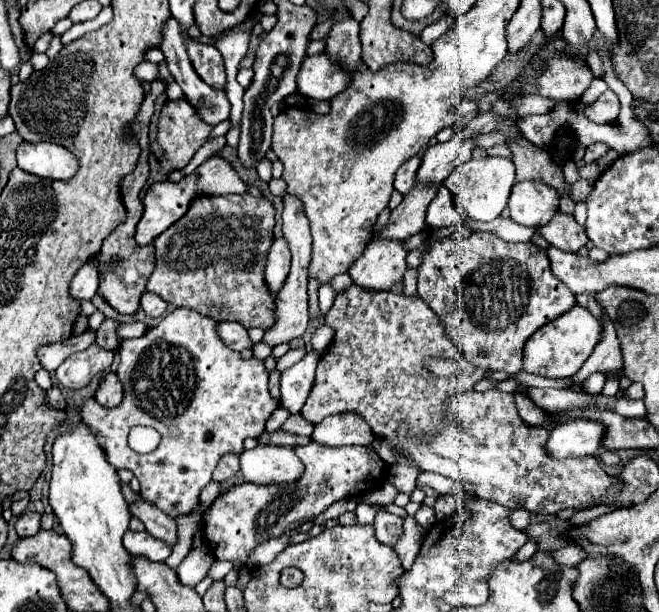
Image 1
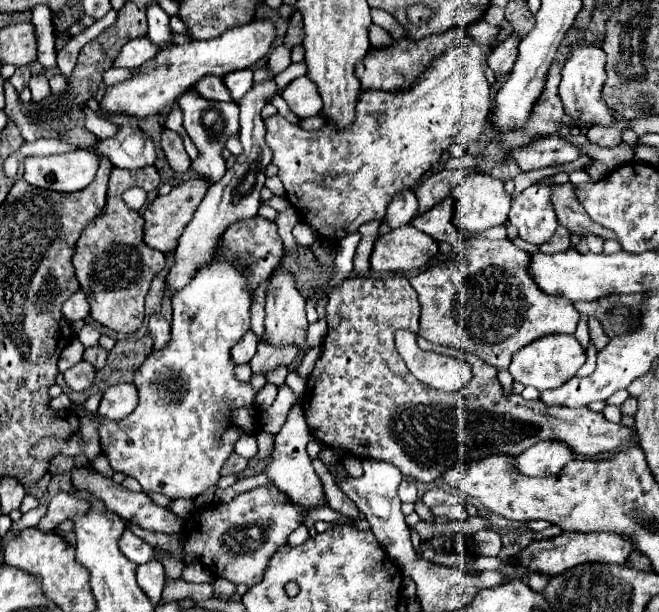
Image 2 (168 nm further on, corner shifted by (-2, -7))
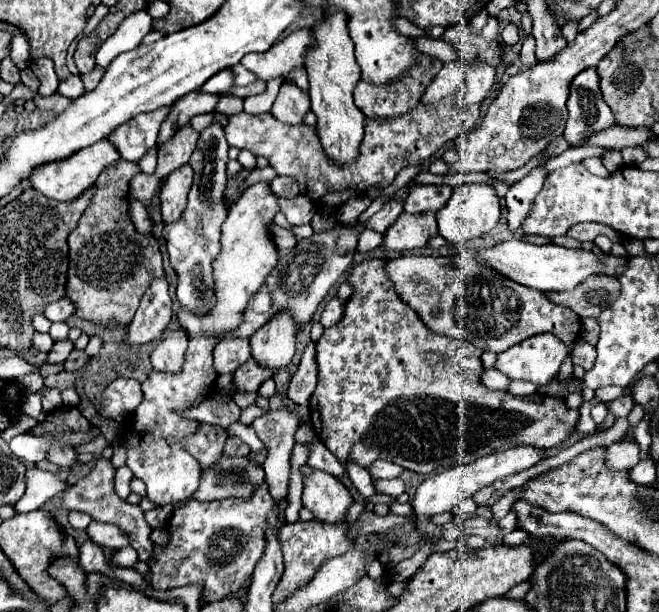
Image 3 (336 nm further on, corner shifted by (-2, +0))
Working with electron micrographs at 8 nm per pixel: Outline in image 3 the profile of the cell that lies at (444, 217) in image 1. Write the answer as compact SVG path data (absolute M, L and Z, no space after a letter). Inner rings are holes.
M416 185L410 189L404 199L404 213L422 213L440 209L452 195L452 187L448 185Z

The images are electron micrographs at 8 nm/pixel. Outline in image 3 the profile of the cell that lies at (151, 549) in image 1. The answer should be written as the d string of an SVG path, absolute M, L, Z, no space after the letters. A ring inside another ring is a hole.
M92 521L86 527L88 539L102 545L102 547L110 547L110 549L122 549L128 543L128 535L122 533L122 529L118 529L116 525L108 525L108 523L100 523L100 521Z

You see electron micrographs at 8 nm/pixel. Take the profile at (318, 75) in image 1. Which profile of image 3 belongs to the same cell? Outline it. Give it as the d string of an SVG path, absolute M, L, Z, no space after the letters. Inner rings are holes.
M284 81L280 93L270 109L272 117L286 125L300 125L304 115L310 111L310 97L300 87L290 81Z

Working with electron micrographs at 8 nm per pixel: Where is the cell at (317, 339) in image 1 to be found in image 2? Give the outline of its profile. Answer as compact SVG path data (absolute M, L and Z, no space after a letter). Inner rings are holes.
M318 346L318 348L312 348L310 352L306 352L304 354L304 358L302 358L302 362L300 362L300 366L298 366L298 374L302 376L302 378L308 378L308 374L312 372L312 368L314 368L314 364L316 364L316 360L322 356L322 348Z

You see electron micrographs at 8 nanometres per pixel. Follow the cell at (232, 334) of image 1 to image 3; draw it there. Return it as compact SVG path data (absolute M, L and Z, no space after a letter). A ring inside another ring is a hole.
M222 339L214 347L214 369L218 375L234 373L240 365L250 359L248 343L244 339Z

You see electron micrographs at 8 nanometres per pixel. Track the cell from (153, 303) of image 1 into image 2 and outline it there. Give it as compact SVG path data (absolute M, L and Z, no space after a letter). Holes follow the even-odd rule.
M154 312L150 316L150 334L154 338L154 348L162 348L168 342L168 332L170 332L170 324L166 322L166 318L160 312Z

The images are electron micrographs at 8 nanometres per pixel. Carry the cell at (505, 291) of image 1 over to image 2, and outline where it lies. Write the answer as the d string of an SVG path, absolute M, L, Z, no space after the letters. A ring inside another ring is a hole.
M470 238L462 254L438 266L426 268L410 278L410 284L418 292L422 306L418 334L434 344L476 354L480 360L490 366L496 366L498 370L506 370L512 362L512 356L536 338L542 338L546 334L574 334L580 316L574 304L570 300L564 300L562 296L544 294L532 280L528 268L530 254L518 250L510 240Z

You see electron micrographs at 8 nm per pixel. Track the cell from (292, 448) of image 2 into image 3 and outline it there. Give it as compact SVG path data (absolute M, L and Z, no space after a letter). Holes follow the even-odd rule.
M314 469L304 479L302 503L312 511L316 521L334 525L346 521L348 507L354 503L354 499L336 477Z

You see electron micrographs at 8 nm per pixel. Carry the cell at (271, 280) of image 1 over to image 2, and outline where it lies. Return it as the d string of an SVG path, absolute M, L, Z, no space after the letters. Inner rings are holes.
M280 268L266 288L264 338L272 344L298 344L304 350L308 328L304 304L306 300L296 288L294 274L288 268Z

